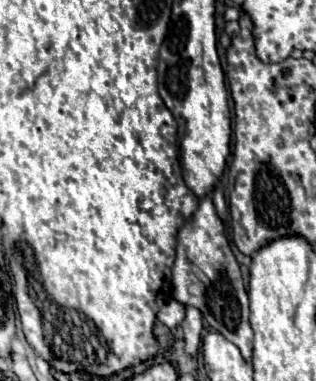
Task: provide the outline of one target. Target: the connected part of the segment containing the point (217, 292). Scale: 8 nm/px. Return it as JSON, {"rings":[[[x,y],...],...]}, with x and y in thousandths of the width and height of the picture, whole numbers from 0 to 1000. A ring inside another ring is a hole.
{"rings":[[[665,514],[633,525],[608,577],[563,604],[557,688],[544,698],[551,782],[582,803],[614,803],[639,819],[639,835],[696,871],[715,892],[741,898],[766,934],[791,950],[797,940],[797,861],[785,850],[785,777],[766,735],[759,698],[715,625],[703,572],[684,562]]]}

